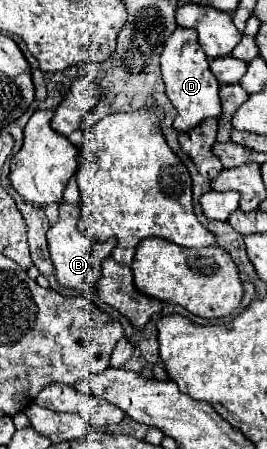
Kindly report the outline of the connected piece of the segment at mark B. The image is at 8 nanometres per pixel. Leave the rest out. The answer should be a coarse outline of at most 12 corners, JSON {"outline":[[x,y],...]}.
{"outline":[[60,202],[46,234],[56,278],[84,290],[116,238],[92,242],[78,230],[78,204]]}

